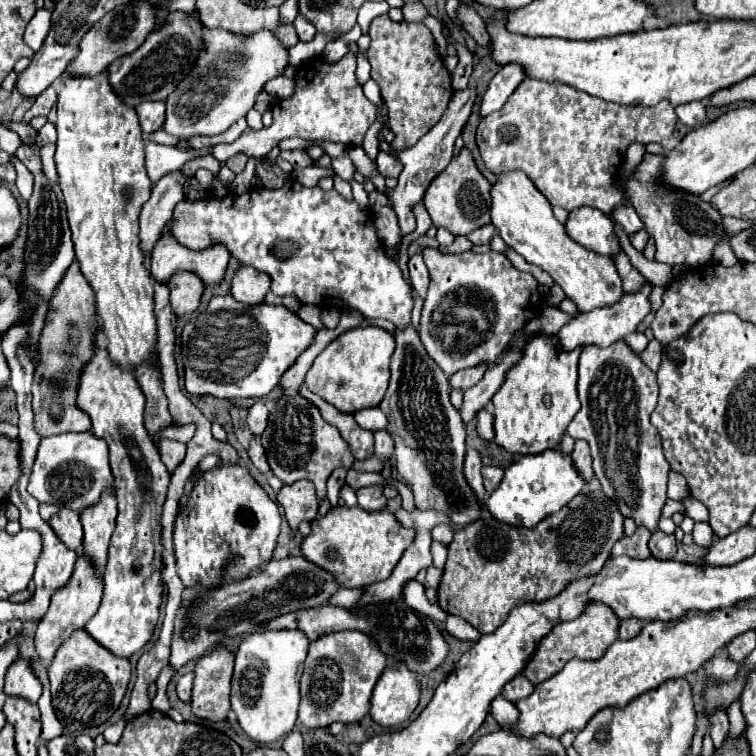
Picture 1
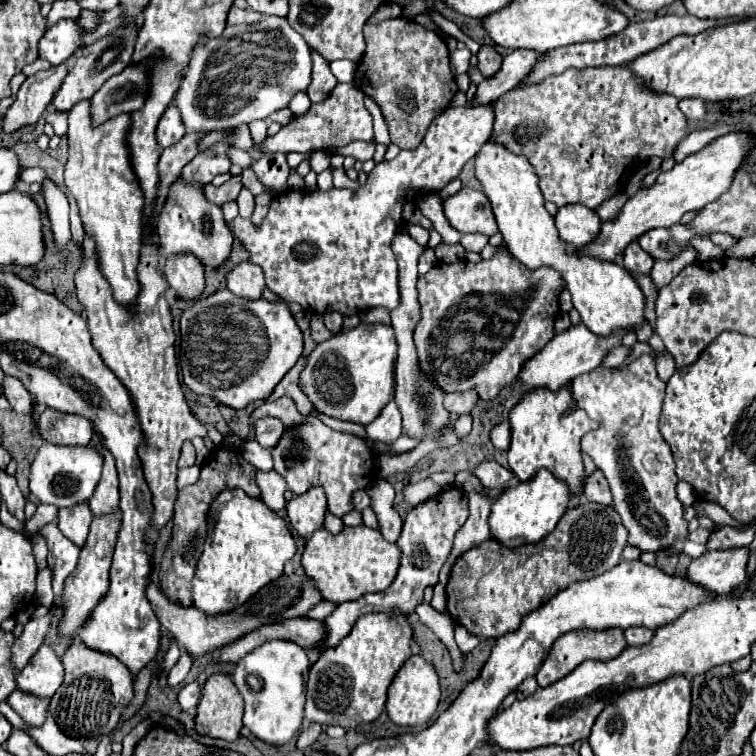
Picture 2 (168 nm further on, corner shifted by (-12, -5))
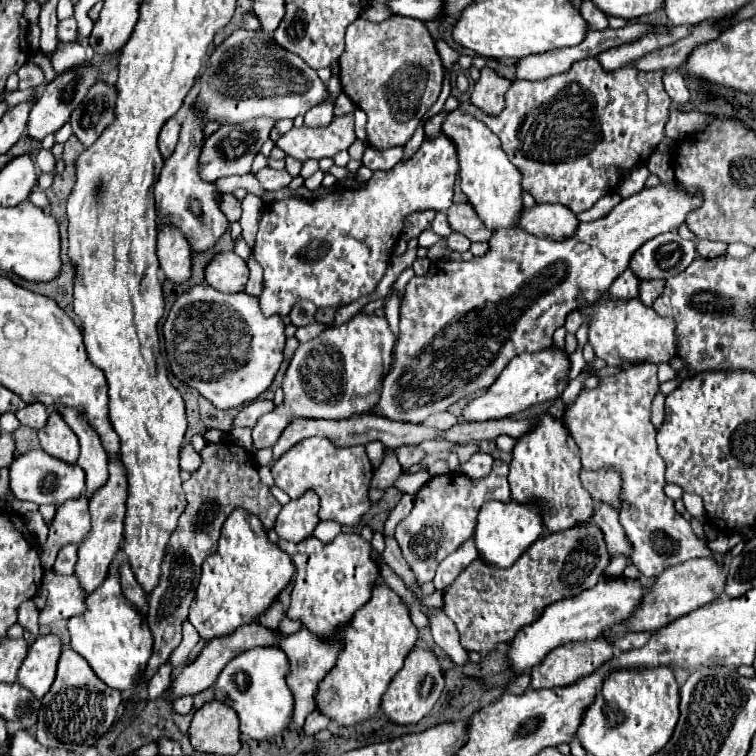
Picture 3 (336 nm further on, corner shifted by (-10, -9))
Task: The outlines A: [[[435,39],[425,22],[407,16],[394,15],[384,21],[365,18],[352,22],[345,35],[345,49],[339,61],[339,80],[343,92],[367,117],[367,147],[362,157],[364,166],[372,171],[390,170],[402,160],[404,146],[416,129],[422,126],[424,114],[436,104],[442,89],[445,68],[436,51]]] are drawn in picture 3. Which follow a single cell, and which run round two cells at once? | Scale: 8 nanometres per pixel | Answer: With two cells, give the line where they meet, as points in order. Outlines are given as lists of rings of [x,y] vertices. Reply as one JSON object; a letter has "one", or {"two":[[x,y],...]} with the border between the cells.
{"A":{"two":[[367,145],[373,145],[378,149],[385,149],[395,145],[403,147]]}}

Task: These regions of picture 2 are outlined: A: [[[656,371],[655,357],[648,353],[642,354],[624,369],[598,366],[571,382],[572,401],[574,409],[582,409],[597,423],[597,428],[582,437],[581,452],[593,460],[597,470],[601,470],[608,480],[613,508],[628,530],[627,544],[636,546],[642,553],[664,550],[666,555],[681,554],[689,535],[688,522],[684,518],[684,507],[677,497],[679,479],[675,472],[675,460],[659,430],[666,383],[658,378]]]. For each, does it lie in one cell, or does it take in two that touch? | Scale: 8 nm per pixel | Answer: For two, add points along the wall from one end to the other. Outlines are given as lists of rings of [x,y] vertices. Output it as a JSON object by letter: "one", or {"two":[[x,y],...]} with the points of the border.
{"A":"one"}

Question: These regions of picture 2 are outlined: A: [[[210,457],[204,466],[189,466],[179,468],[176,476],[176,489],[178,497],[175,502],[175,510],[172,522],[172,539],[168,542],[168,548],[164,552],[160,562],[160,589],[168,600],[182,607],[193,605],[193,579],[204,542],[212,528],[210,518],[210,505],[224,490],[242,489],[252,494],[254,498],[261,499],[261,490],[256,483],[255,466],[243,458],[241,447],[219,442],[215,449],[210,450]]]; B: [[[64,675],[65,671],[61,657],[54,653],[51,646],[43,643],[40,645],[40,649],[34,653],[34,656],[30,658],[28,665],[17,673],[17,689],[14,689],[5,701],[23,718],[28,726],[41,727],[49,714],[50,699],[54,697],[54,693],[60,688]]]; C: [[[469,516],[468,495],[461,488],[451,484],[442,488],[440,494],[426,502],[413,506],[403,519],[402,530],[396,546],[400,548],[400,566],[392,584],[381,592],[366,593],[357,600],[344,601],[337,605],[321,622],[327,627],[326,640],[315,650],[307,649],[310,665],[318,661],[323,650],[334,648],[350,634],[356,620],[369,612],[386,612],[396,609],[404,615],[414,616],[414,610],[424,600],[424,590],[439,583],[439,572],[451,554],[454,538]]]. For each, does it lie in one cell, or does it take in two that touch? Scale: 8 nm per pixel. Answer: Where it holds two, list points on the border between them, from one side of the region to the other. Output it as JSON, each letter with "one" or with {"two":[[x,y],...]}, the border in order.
{"A":{"two":[[201,467],[196,481],[178,491]]},"B":{"two":[[17,689],[33,694],[49,699]]},"C":"one"}

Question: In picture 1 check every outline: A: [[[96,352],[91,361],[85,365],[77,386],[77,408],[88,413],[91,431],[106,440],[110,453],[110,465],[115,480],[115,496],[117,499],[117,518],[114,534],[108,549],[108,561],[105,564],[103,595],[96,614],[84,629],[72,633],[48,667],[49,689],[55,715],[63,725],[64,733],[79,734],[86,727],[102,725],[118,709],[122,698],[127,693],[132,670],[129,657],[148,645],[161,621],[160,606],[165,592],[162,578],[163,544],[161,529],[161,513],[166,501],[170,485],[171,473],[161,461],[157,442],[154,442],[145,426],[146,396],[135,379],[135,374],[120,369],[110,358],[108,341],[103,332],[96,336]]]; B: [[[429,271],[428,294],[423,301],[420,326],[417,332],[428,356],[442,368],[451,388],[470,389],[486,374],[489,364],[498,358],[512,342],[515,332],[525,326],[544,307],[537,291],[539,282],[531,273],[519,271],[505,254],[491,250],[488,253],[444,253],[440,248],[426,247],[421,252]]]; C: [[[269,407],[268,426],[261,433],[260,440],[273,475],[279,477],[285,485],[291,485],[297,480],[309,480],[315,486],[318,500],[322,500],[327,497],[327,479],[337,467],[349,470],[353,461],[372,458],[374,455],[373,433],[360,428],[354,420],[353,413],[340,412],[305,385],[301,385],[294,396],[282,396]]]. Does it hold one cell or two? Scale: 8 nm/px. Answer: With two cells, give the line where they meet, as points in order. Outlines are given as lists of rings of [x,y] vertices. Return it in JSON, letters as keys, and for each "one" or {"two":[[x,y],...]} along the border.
{"A":{"two":[[83,629],[115,655],[127,658]]},"B":{"two":[[488,364],[479,363],[462,368],[449,378]]},"C":{"two":[[298,391],[337,429],[354,460]]}}

